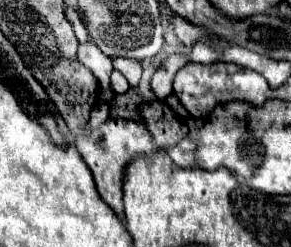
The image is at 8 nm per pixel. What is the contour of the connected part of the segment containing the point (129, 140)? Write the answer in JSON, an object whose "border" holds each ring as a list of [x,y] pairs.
{"border":[[[110,117],[98,129],[84,129],[76,137],[76,147],[78,147],[84,163],[90,167],[90,171],[94,175],[100,197],[122,217],[124,215],[124,207],[122,207],[122,171],[124,171],[124,167],[134,157],[150,157],[156,151],[148,127],[142,121]]]}

